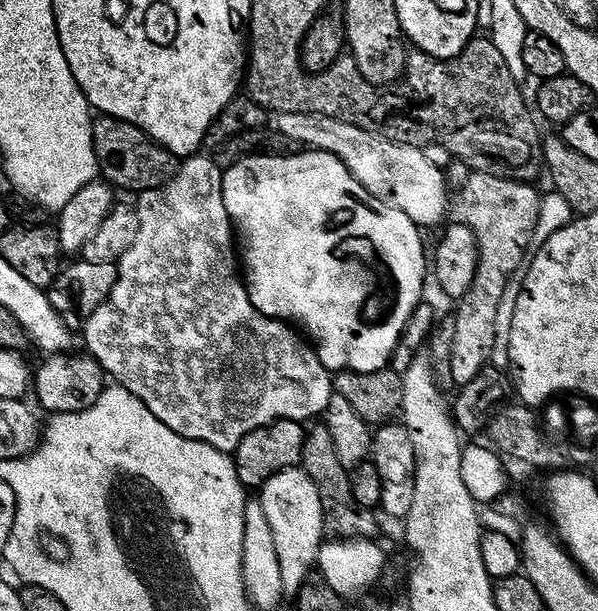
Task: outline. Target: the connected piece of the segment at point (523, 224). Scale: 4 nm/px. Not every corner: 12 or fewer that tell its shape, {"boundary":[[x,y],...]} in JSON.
{"boundary":[[472,170],[477,273],[453,311],[453,383],[491,361],[497,304],[537,227],[530,181]]}

